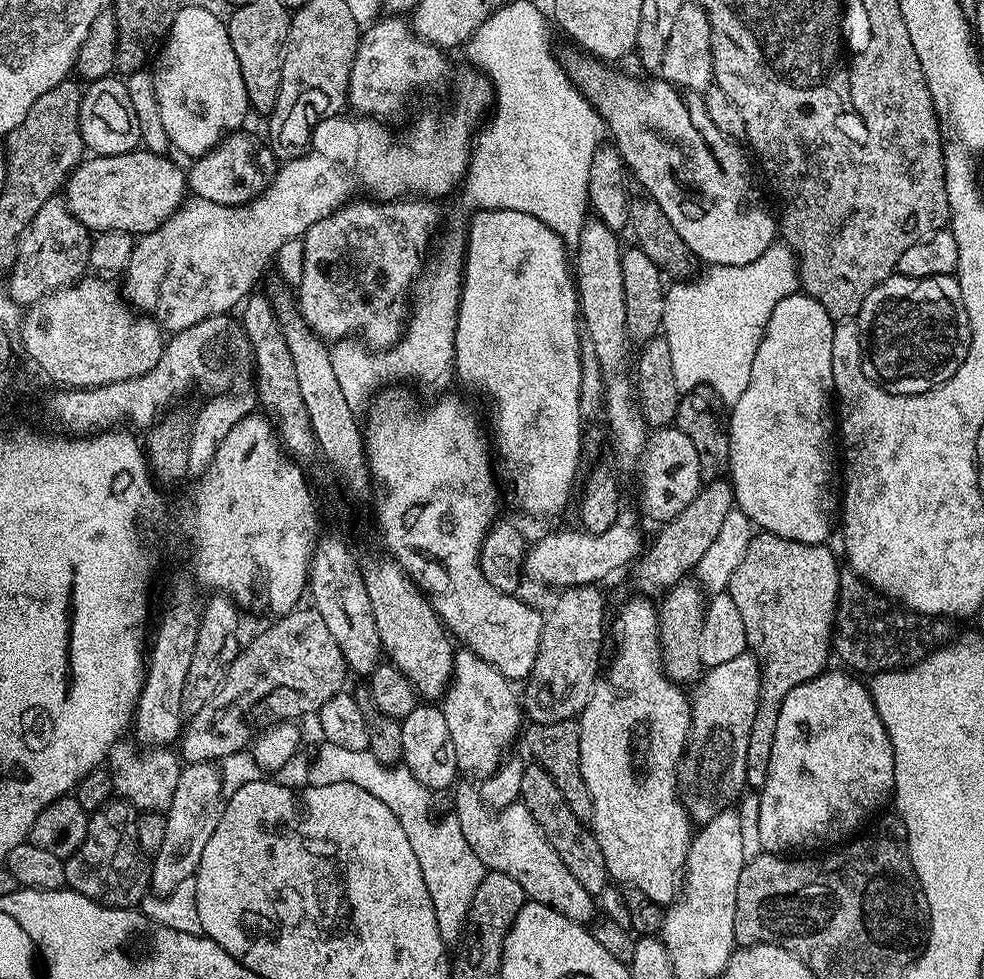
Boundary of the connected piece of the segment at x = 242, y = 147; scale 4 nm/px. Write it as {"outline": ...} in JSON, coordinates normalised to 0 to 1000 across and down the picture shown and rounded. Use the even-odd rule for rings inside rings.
{"outline":[[[241,133],[227,142],[222,143],[211,155],[198,160],[194,164],[195,173],[192,171],[189,176],[189,192],[196,201],[212,203],[213,206],[228,208],[250,208],[259,203],[260,200],[267,198],[280,180],[283,164],[280,158],[276,156],[275,150],[263,147],[256,139],[251,139],[248,133]]]}

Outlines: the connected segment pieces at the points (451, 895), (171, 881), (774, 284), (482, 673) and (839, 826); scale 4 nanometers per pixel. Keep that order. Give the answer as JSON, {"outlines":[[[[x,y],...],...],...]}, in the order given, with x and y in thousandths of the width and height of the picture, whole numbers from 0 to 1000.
{"outlines":[[[[332,758],[326,761],[313,784],[312,800],[322,805],[339,803],[339,799],[360,799],[360,803],[368,803],[380,815],[388,815],[400,827],[400,836],[409,840],[425,885],[429,885],[429,897],[433,897],[433,909],[437,909],[437,921],[441,921],[441,934],[445,938],[445,954],[449,954],[452,964],[462,965],[471,957],[476,931],[494,890],[486,872],[478,868],[478,860],[474,860],[463,832],[450,834],[443,826],[440,806],[429,803],[415,784],[384,778],[373,766],[351,766]]],[[[188,779],[183,785],[181,804],[177,807],[177,815],[169,830],[169,853],[165,864],[157,871],[152,878],[154,888],[153,910],[162,916],[173,916],[185,908],[186,902],[195,899],[199,894],[199,887],[207,882],[209,860],[213,860],[213,852],[222,845],[222,836],[226,836],[230,810],[228,800],[224,798],[224,787],[218,779]]],[[[796,247],[785,248],[758,272],[729,270],[718,277],[716,282],[678,291],[673,344],[680,351],[685,390],[695,398],[714,394],[733,414],[743,415],[762,394],[766,362],[787,313],[795,304],[810,301],[813,280],[808,261]]],[[[467,664],[459,671],[459,698],[449,712],[457,758],[461,758],[463,783],[483,795],[498,792],[513,775],[512,764],[525,759],[530,748],[530,719],[518,696],[486,668]]],[[[838,684],[825,695],[807,701],[793,722],[778,799],[771,806],[770,852],[773,867],[782,871],[801,872],[804,866],[817,866],[828,858],[833,862],[840,858],[857,859],[901,817],[903,820],[908,812],[909,770],[896,733],[892,733],[892,725],[876,701],[868,699],[866,692],[857,685],[846,685]]]]}

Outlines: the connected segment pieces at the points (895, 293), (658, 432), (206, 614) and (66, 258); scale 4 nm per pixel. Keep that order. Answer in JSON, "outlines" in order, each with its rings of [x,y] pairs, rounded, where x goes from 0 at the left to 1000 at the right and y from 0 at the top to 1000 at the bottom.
{"outlines":[[[[904,281],[884,296],[869,329],[874,335],[874,365],[879,386],[910,404],[937,402],[953,392],[960,392],[972,381],[974,374],[978,374],[984,361],[984,322],[978,313],[978,300],[971,281],[942,282],[936,286]]],[[[686,435],[668,436],[660,440],[659,453],[654,456],[654,463],[644,479],[644,485],[647,486],[646,511],[650,514],[651,521],[661,530],[668,531],[668,536],[671,537],[678,535],[680,531],[689,529],[689,525],[693,525],[693,521],[697,521],[697,517],[705,513],[705,509],[713,497],[711,473],[709,463],[705,460],[705,451],[701,451],[701,447],[697,447],[697,443],[693,443],[693,439]]],[[[227,607],[212,608],[211,614],[206,614],[205,624],[203,627],[203,638],[201,639],[201,656],[197,656],[197,668],[193,668],[193,685],[190,686],[189,693],[185,700],[185,732],[192,733],[205,724],[215,712],[217,707],[225,700],[227,691],[234,684],[235,677],[246,663],[246,654],[240,651],[240,645],[244,641],[245,622],[236,612]]],[[[64,203],[47,205],[39,219],[35,219],[35,227],[26,231],[17,248],[16,265],[12,267],[12,273],[6,282],[6,293],[12,307],[27,313],[39,308],[57,294],[76,290],[89,274],[92,250],[93,241],[89,233],[83,231],[83,227],[75,223],[75,219],[71,219]]]]}

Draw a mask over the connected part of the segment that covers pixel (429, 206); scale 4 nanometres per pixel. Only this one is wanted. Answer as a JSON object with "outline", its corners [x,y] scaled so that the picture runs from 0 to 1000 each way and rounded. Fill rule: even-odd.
{"outline":[[[359,202],[336,217],[331,223],[319,227],[319,231],[315,231],[309,236],[307,242],[308,261],[306,264],[306,278],[303,281],[303,287],[305,287],[303,314],[305,322],[309,324],[309,328],[315,332],[318,339],[326,347],[340,349],[351,345],[362,345],[365,344],[364,341],[367,339],[371,347],[369,347],[369,350],[378,358],[397,358],[405,351],[407,344],[411,342],[413,328],[417,323],[417,299],[420,297],[421,291],[427,285],[433,273],[433,267],[437,261],[437,254],[440,252],[439,240],[442,239],[443,232],[447,229],[447,212],[443,208],[446,207],[440,206],[435,202],[408,202],[404,204],[387,205],[381,202]]]}

